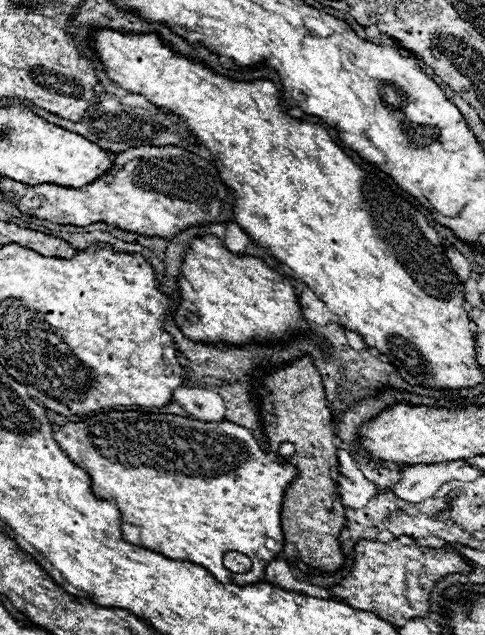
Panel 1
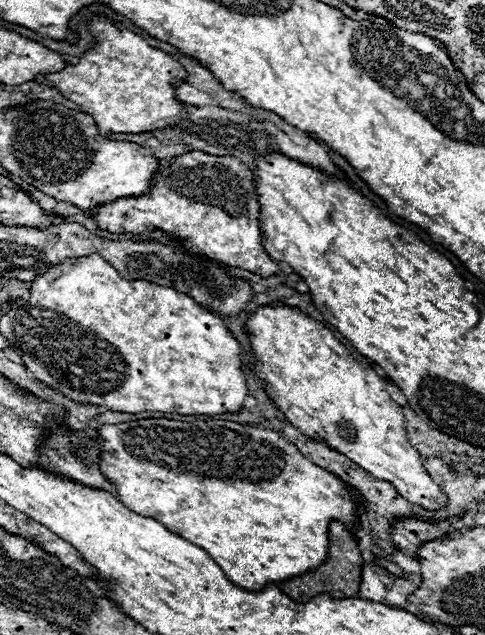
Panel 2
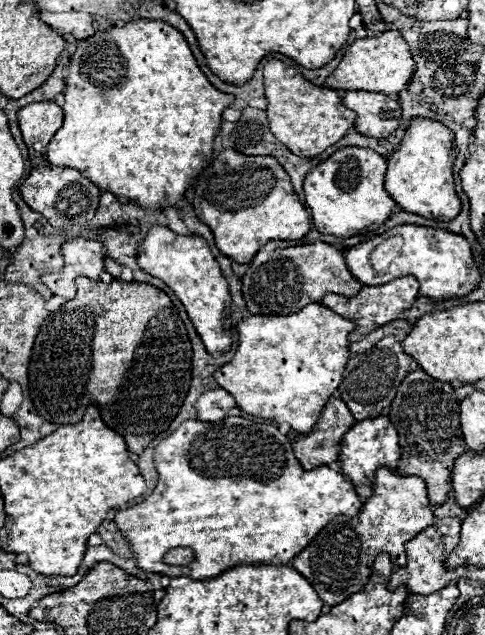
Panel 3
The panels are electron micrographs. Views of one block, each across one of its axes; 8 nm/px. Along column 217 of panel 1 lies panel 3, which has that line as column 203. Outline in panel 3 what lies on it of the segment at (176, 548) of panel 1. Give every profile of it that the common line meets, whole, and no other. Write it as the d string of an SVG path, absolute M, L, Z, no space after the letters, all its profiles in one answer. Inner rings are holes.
M226 416L218 422L186 420L154 448L158 484L140 504L120 510L114 516L116 528L128 542L136 566L168 578L192 576L194 580L212 578L234 564L288 564L334 516L356 516L362 502L340 472L328 466L304 470L294 458L290 440L272 424L256 424L240 416ZM170 548L192 548L194 560L188 574L174 574L176 568L162 562Z

